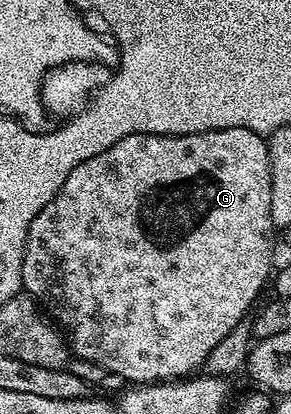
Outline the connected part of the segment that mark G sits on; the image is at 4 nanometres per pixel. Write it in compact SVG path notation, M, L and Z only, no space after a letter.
M235 127L189 135L127 135L122 137L122 141L110 145L110 149L98 153L98 157L90 157L75 167L54 201L50 201L50 205L34 217L28 230L22 269L18 273L19 282L23 290L25 287L24 291L62 328L63 334L70 340L70 351L75 358L77 355L88 363L97 363L110 374L129 379L128 383L132 385L183 380L199 372L207 364L218 341L245 322L247 315L244 314L251 309L252 302L259 297L260 290L266 287L273 274L271 192L268 140L250 129Z

